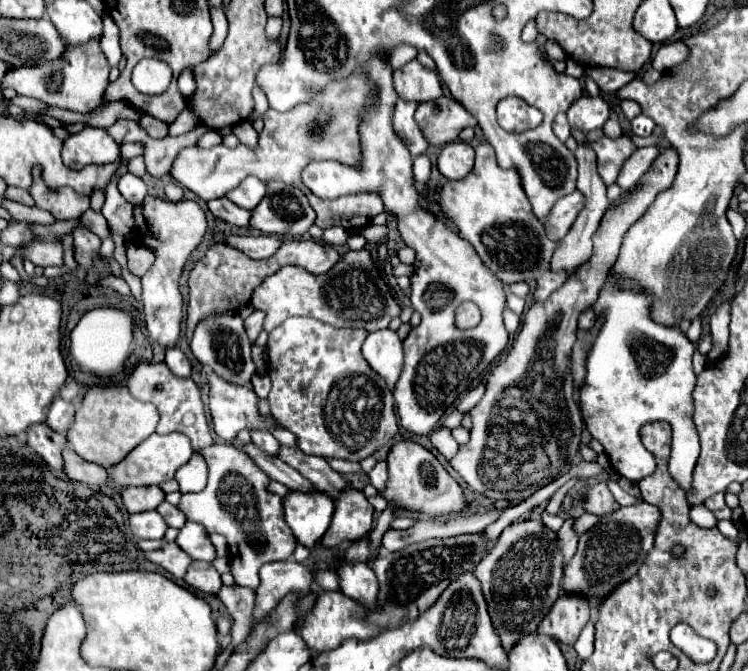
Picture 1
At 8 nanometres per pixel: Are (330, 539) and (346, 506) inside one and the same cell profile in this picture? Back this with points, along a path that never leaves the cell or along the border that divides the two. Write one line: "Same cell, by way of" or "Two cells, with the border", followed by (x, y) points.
Same cell, by way of (342, 524)

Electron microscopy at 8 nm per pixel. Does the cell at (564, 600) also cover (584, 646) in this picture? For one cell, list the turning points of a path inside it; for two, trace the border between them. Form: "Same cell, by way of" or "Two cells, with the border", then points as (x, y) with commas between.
Two cells, with the border (571, 648), (577, 642), (579, 635), (583, 632), (583, 629), (585, 628), (585, 625), (587, 625), (587, 623), (592, 619)

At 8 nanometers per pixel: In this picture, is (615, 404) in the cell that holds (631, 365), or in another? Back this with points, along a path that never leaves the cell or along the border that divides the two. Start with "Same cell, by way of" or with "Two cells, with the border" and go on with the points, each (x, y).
Same cell, by way of (612, 402)

